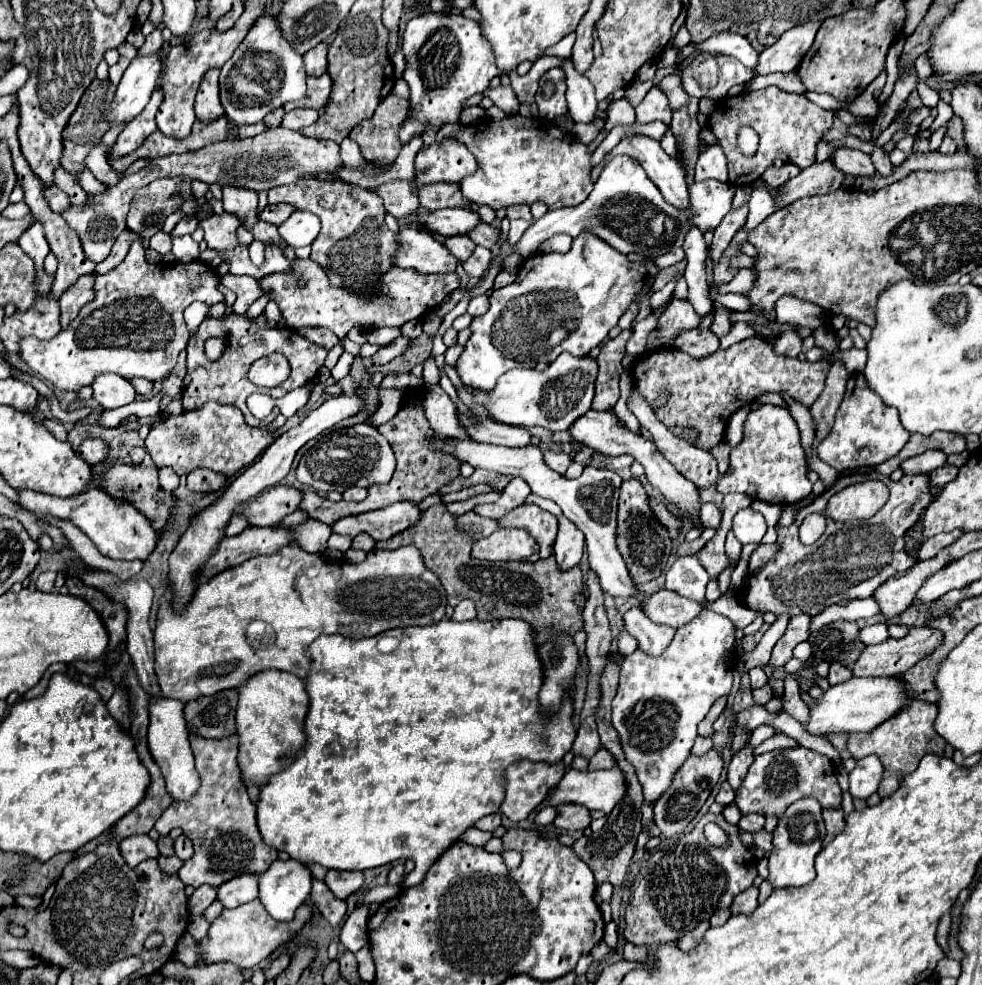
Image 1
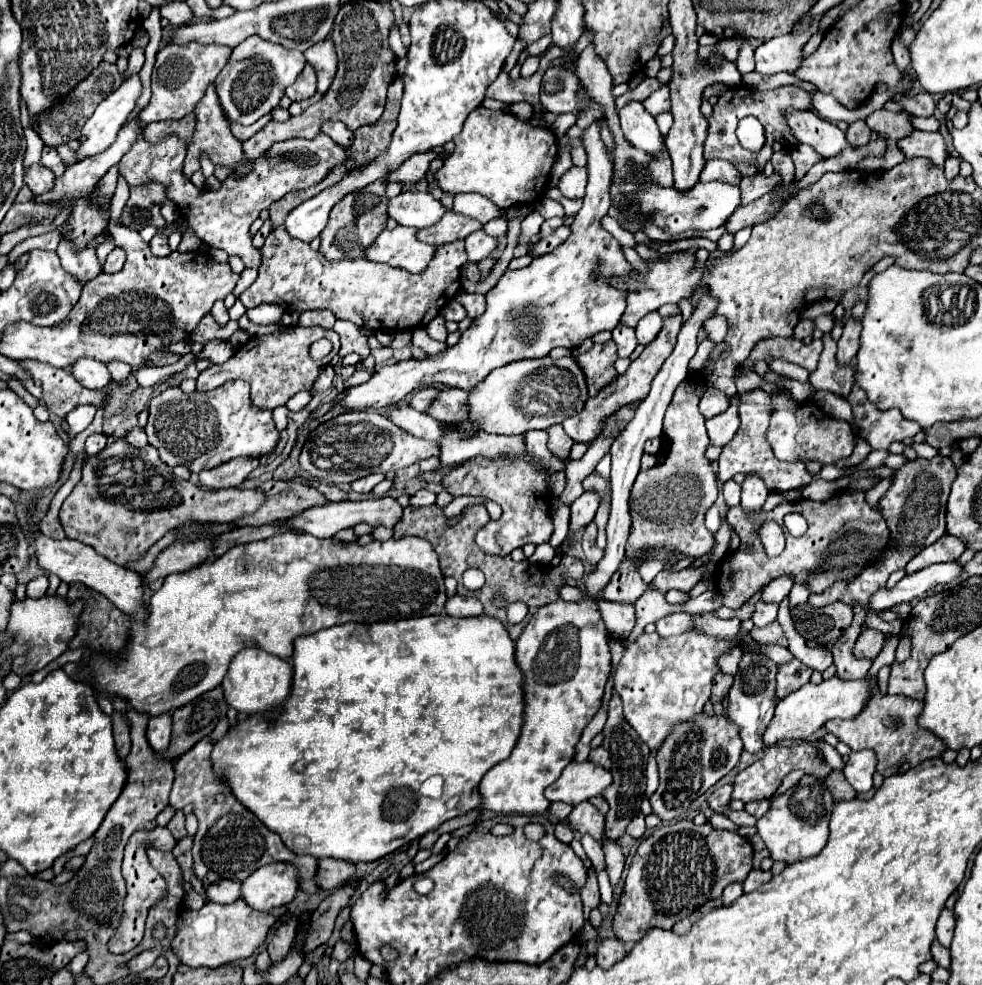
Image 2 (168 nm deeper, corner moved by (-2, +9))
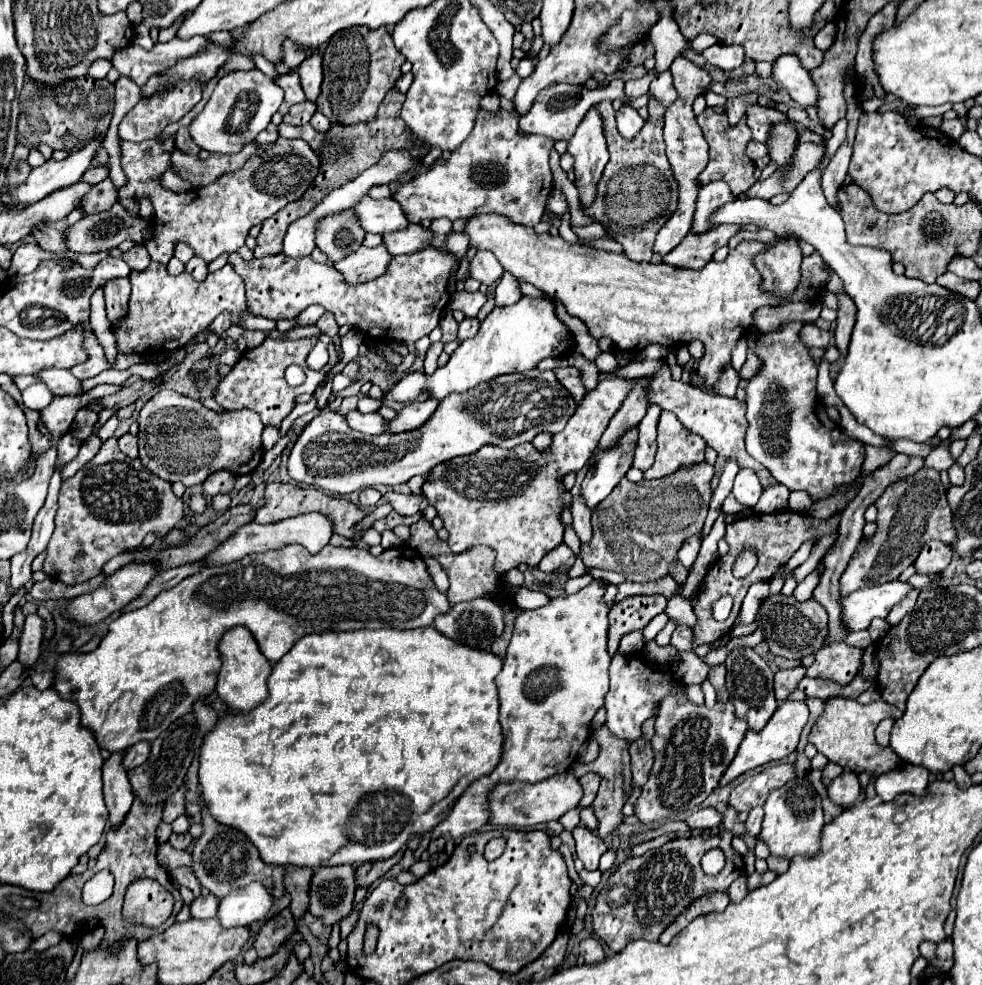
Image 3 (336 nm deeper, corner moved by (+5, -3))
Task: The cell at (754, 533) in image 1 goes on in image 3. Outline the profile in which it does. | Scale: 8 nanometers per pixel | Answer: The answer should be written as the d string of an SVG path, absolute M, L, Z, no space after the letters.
M741 468L735 478L735 486L733 486L733 496L737 498L737 502L747 508L755 508L755 504L761 498L761 492L763 488L755 472L751 472L749 468Z

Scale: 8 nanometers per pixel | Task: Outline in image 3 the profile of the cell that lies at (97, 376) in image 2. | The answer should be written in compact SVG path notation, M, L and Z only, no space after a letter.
M43 370L39 372L39 378L47 384L47 388L55 394L55 396L81 396L83 394L83 386L81 380L77 380L71 370Z

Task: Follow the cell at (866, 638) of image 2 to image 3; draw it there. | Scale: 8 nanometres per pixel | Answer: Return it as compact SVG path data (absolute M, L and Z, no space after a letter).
M845 642L823 646L815 654L815 662L807 668L807 676L829 678L835 680L837 684L849 684L859 672L861 658L863 658L861 648L849 646Z

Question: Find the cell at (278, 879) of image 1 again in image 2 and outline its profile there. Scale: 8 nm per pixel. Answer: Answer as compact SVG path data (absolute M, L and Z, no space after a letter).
M266 864L242 882L240 898L254 910L272 910L294 900L298 872L290 864Z

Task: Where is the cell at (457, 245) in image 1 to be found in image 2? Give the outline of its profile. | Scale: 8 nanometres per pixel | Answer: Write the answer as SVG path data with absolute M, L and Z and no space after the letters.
M476 230L464 242L466 242L466 252L468 252L470 262L480 262L480 260L492 256L492 252L498 246L498 240L488 236L484 230Z

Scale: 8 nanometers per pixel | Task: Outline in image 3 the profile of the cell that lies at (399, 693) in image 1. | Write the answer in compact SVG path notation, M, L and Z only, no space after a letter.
M433 626L415 630L329 631L303 636L275 666L269 676L269 700L253 712L227 712L205 736L199 752L199 786L211 816L227 826L241 830L257 846L263 862L289 866L341 866L379 862L395 856L411 838L433 830L437 818L421 818L437 802L445 800L461 778L477 780L495 770L501 760L503 730L499 724L499 696L495 676L501 672L501 658L489 650L463 646Z

